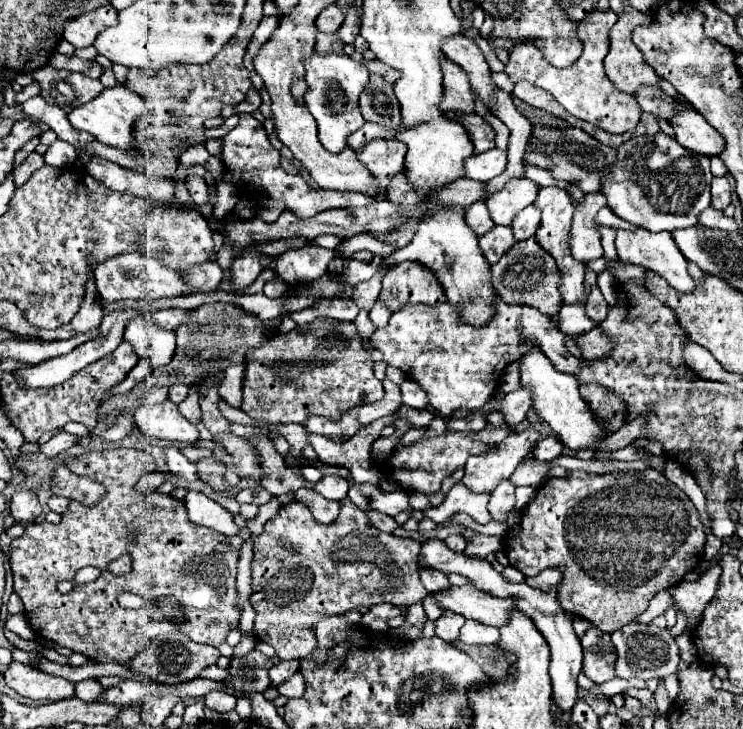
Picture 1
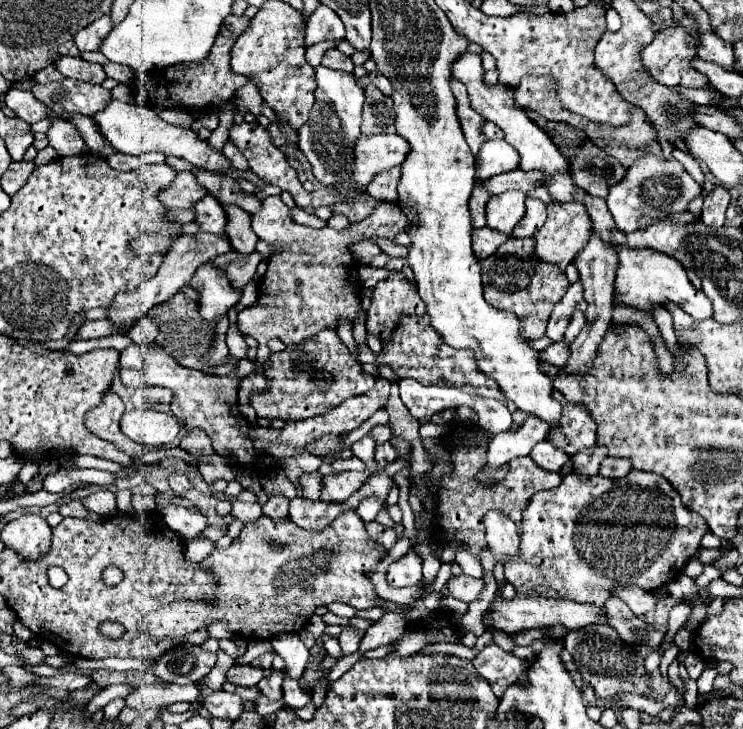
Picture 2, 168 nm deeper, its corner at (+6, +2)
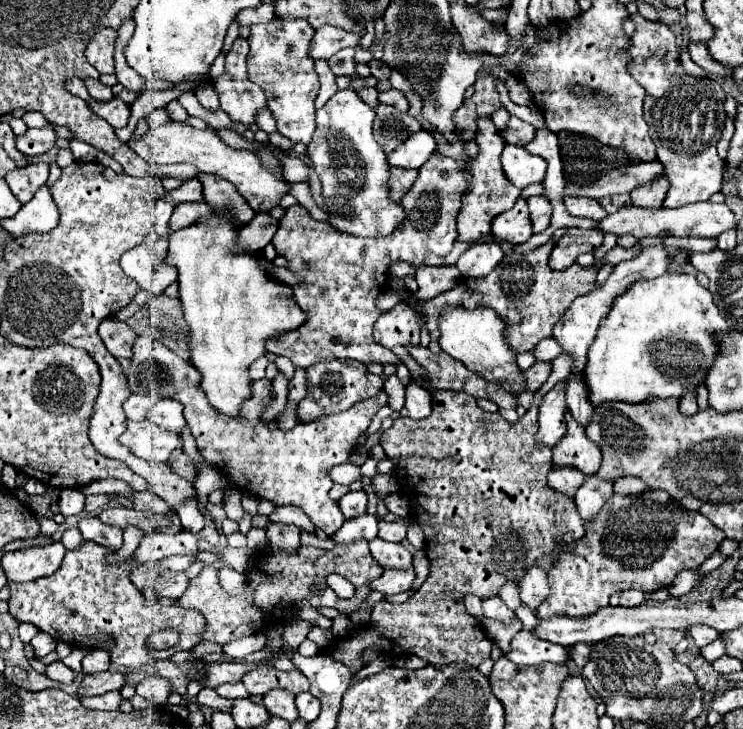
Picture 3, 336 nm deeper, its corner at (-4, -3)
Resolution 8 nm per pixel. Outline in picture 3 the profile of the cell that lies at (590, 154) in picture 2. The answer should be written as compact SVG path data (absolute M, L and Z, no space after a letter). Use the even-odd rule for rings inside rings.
M612 195L612 197L608 197L608 199L602 199L602 207L604 207L604 211L610 215L610 213L616 213L616 211L620 211L620 209L624 209L624 207L630 207L632 203L630 203L630 195Z

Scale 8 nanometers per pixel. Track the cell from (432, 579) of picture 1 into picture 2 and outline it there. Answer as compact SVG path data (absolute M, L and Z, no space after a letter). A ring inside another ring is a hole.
M462 574L460 578L452 576L452 578L446 582L446 588L448 588L448 592L450 592L454 598L458 598L458 600L470 604L472 600L478 598L480 590L484 588L484 580L470 578L470 576L464 576L464 574Z

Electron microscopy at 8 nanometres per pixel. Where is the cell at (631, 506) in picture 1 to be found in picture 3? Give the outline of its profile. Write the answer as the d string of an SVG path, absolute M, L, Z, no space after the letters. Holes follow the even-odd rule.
M648 491L636 497L620 497L614 493L614 497L608 499L608 505L600 511L600 517L592 521L586 529L586 537L582 537L572 551L556 551L554 553L554 567L550 569L550 587L552 593L540 609L536 609L536 615L540 619L566 615L572 619L578 617L590 617L598 609L608 605L608 599L616 591L624 589L640 589L640 591L656 591L668 587L674 577L688 569L698 569L714 551L716 545L724 539L724 533L712 525L712 521L696 511L686 511L678 501L672 501L668 493L660 491Z

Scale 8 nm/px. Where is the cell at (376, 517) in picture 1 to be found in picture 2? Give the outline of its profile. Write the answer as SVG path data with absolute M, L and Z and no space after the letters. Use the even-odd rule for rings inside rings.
M376 520L372 522L366 522L366 530L368 530L368 536L374 538L378 544L382 544L386 550L390 550L396 542L396 532L394 528L388 528L388 526L382 526L378 524Z

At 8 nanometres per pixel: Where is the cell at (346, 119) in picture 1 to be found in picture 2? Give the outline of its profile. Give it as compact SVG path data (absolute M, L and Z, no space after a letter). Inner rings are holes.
M326 66L316 68L316 104L310 110L310 120L298 130L298 148L312 164L316 180L324 186L350 184L350 168L354 164L354 142L360 136L364 88L356 82L354 74L332 70Z

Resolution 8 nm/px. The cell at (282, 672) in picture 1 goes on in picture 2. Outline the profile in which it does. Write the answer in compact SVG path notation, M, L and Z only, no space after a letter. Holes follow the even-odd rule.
M272 670L270 676L266 676L266 678L262 678L258 682L258 688L270 700L282 700L282 680L284 680L282 672L280 670Z

